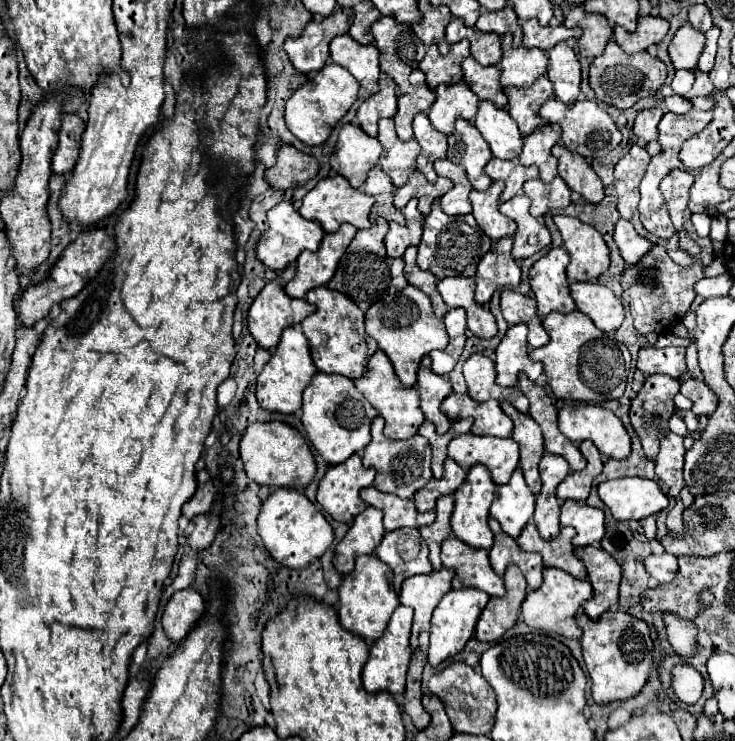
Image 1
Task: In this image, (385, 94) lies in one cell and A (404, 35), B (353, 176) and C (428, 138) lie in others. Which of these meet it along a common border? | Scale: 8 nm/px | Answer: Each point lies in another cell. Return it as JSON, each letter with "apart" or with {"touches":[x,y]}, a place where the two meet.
{"A":{"touches":[392,79]},"B":{"touches":[364,130]},"C":"apart"}

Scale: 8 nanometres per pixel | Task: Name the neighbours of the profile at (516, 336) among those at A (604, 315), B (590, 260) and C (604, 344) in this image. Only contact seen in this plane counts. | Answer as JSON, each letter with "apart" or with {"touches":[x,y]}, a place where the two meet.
{"A":"apart","B":"apart","C":{"touches":[535,360]}}

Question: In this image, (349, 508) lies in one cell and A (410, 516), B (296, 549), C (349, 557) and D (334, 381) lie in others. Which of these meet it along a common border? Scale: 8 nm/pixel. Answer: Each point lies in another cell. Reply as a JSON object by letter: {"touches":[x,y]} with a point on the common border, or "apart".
{"A":{"touches":[360,494]},"B":{"touches":[322,511]},"C":{"touches":[357,515]},"D":{"touches":[345,459]}}

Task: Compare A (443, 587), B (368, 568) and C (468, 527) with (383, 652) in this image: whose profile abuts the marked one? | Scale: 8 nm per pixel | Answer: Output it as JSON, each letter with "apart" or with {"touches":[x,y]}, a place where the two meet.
{"A":{"touches":[411,622]},"B":{"touches":[387,623]},"C":"apart"}

